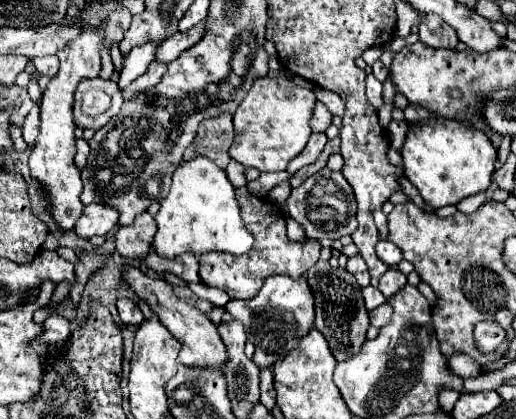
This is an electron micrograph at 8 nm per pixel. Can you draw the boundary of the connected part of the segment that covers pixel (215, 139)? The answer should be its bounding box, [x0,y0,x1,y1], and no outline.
[184,113,234,169]

